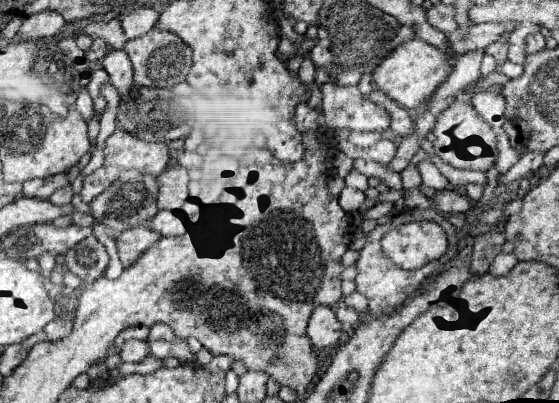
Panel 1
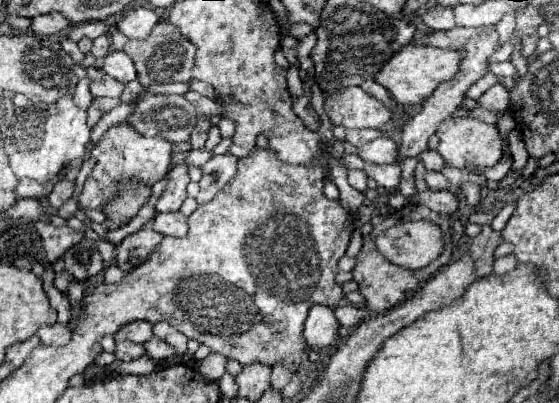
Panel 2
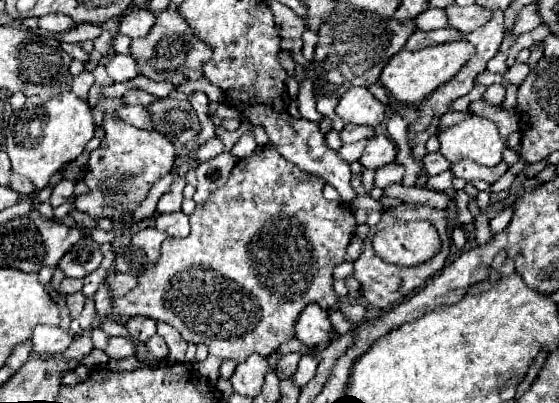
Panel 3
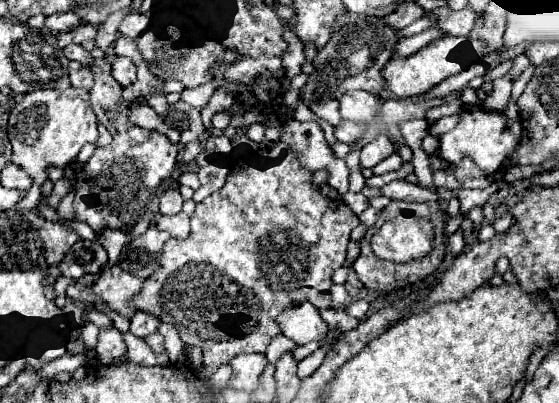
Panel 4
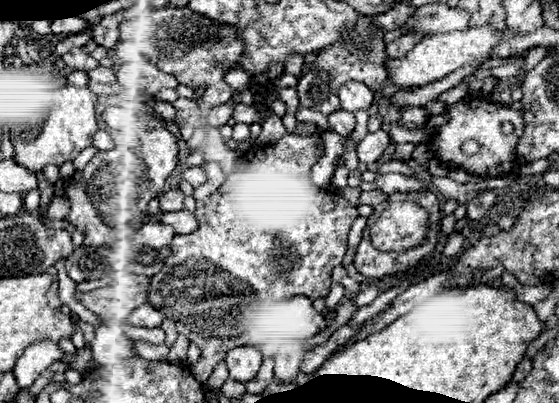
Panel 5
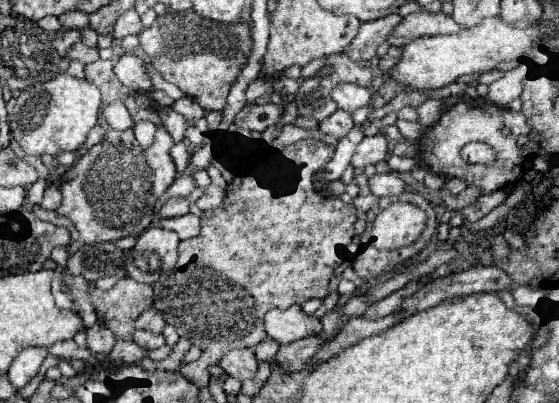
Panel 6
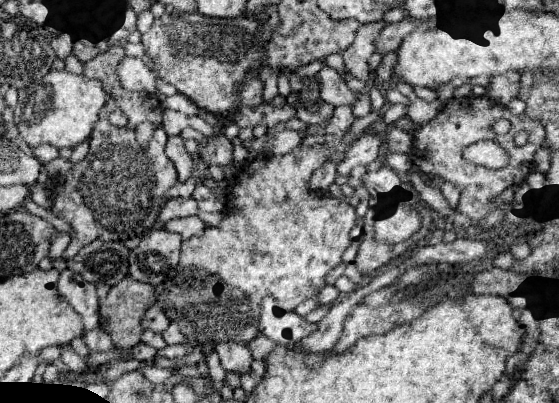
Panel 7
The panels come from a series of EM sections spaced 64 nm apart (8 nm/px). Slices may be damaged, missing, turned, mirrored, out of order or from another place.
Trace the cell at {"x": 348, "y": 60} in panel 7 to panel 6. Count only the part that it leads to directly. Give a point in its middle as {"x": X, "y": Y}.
{"x": 371, "y": 35}

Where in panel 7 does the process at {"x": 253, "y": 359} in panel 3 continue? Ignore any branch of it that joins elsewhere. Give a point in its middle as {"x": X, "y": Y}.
{"x": 236, "y": 357}

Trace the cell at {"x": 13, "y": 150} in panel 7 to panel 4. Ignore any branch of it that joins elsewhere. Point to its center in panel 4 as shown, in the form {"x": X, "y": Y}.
{"x": 12, "y": 178}

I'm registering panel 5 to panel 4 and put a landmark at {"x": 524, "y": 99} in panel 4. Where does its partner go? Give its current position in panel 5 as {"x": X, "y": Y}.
{"x": 524, "y": 94}

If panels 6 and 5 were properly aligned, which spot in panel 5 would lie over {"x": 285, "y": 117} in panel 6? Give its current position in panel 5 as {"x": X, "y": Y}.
{"x": 285, "y": 112}

